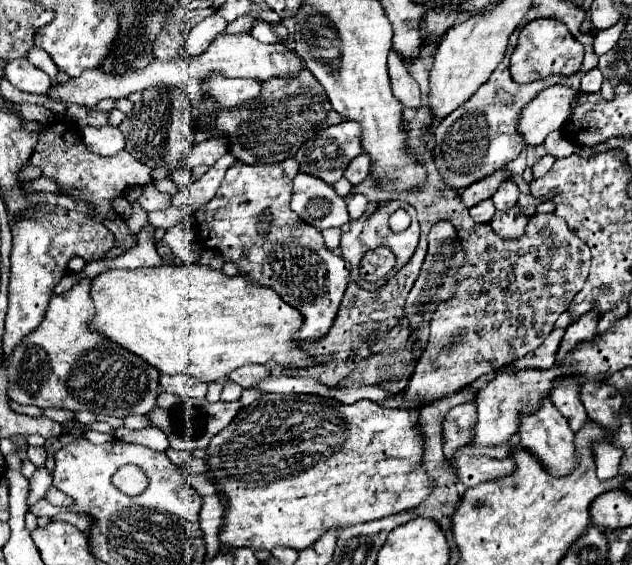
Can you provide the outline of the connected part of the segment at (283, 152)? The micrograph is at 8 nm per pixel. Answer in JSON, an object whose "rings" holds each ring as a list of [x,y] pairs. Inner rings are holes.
{"rings":[[[305,69],[299,77],[263,81],[261,99],[239,109],[221,109],[215,119],[215,131],[227,133],[233,155],[243,163],[273,163],[293,157],[297,149],[319,129],[341,123],[343,117],[331,109],[319,81]]]}

